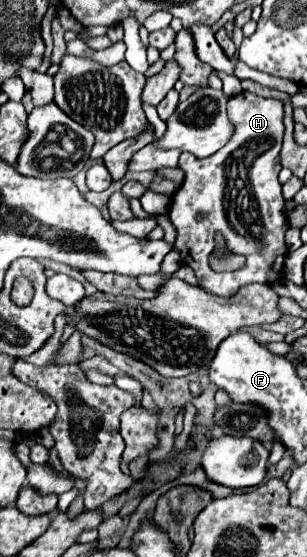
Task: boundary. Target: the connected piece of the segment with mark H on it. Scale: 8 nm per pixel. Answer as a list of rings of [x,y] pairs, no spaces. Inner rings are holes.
[[[241,91],[229,99],[227,115],[235,127],[227,145],[205,159],[181,153],[179,167],[185,171],[185,181],[173,193],[169,207],[171,223],[177,229],[175,249],[181,253],[181,261],[191,265],[199,279],[199,287],[219,297],[229,297],[249,283],[271,285],[279,281],[287,257],[285,231],[289,229],[285,199],[277,179],[281,171],[279,149],[285,129],[283,103],[279,99],[265,99]],[[217,231],[223,233],[229,251],[247,257],[247,263],[241,269],[219,273],[209,267],[209,255],[215,249]],[[273,265],[275,269],[271,269]]]

